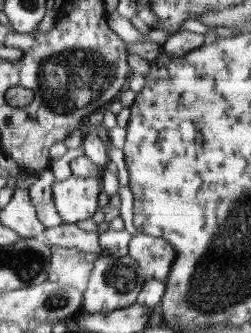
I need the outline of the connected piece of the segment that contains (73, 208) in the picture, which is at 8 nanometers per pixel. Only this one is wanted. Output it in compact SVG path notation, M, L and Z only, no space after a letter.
M69 176L61 181L53 181L52 202L62 222L77 222L92 218L97 212L97 197L102 189L102 176L83 178Z

